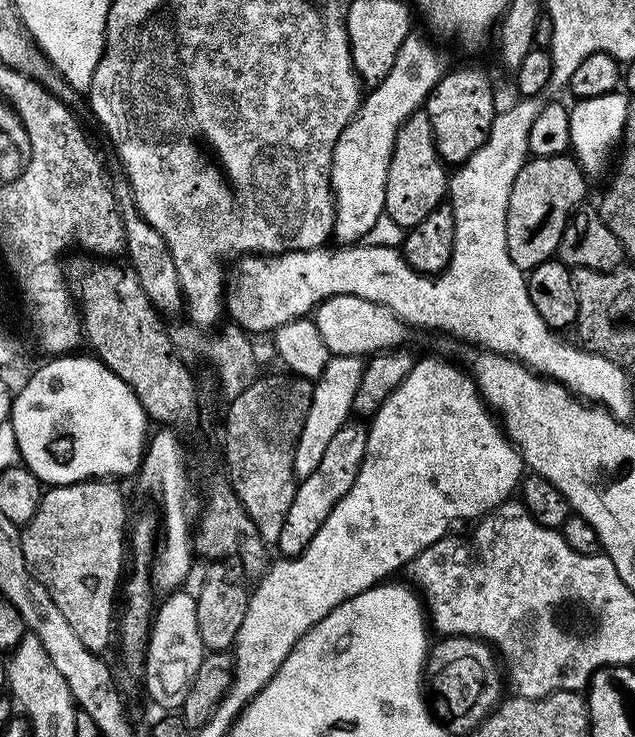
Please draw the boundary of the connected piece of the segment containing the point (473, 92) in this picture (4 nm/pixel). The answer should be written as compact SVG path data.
M456 68L445 71L434 90L428 95L422 109L430 118L430 130L441 160L448 166L464 164L478 146L486 142L490 126L498 111L492 80L484 68Z

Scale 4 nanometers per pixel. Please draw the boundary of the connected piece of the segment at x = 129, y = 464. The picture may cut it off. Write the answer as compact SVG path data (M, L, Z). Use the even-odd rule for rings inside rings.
M60 354L55 358L48 358L44 365L21 386L12 398L12 414L10 423L14 430L14 438L16 445L20 451L20 460L23 467L29 468L37 478L41 485L55 486L57 484L77 484L83 480L91 480L93 478L121 478L120 476L135 477L140 471L140 461L144 458L144 450L150 439L150 421L147 412L145 412L142 402L138 402L138 398L134 394L134 390L130 390L130 386L126 386L126 382L122 382L122 378L118 378L118 374L114 374L101 362L97 360L95 355L80 356L81 354Z

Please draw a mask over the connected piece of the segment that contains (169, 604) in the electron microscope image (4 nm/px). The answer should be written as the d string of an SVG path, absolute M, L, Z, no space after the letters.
M173 590L163 599L151 617L152 633L149 631L146 636L142 661L144 688L152 695L153 702L161 704L164 710L178 710L186 702L186 690L190 690L198 666L202 666L206 649L198 630L196 598L188 597L184 590Z

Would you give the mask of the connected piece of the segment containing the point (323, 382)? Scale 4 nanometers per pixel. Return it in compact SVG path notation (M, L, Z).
M332 356L322 374L315 377L310 410L306 414L306 422L294 450L294 476L297 481L314 474L318 462L322 462L322 454L326 454L330 438L334 438L334 434L338 434L338 430L342 430L342 426L349 423L353 415L354 394L358 392L358 382L362 382L364 365L365 361L359 356Z

